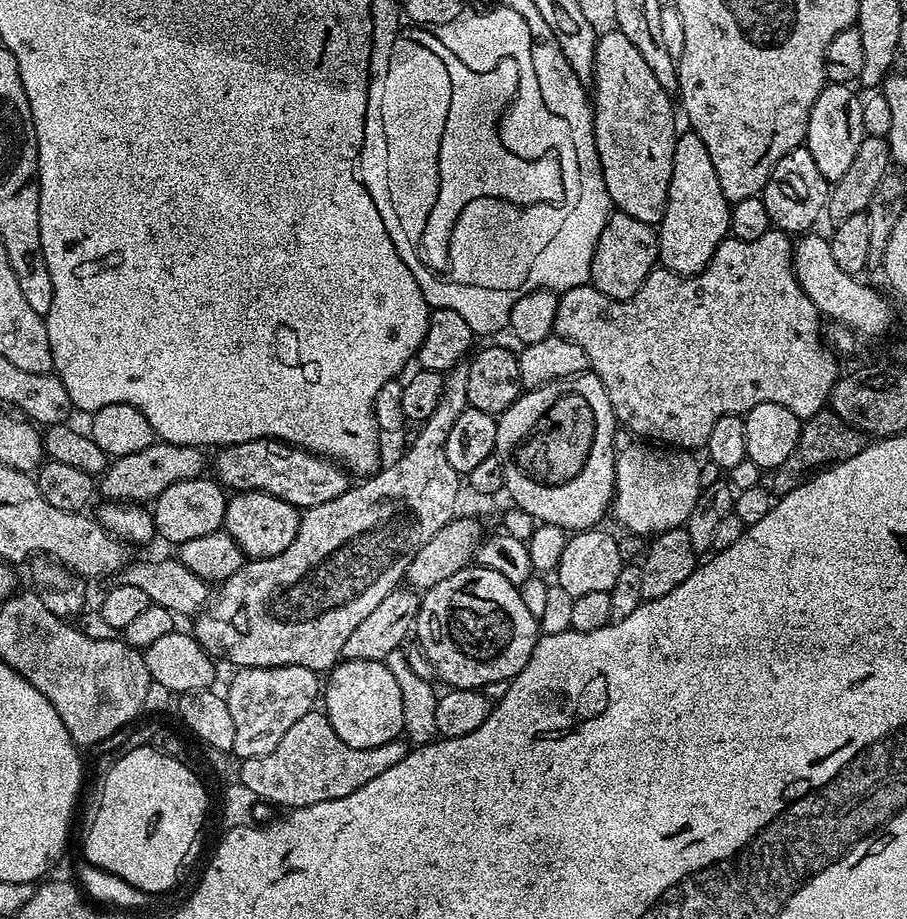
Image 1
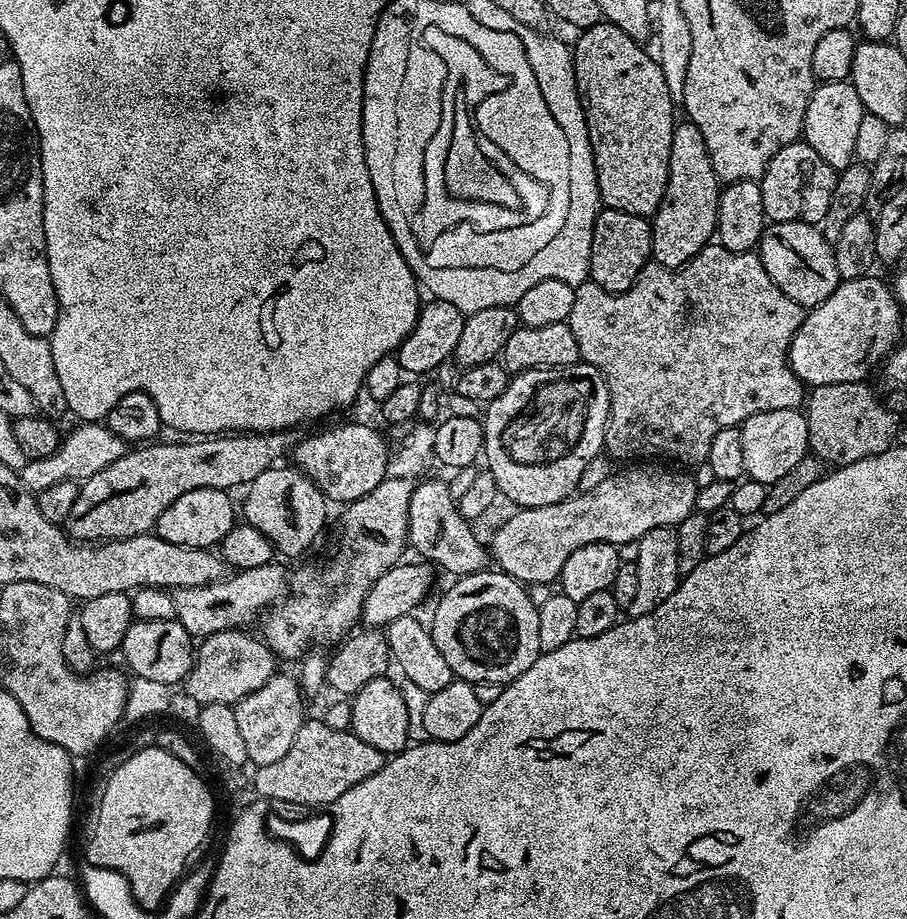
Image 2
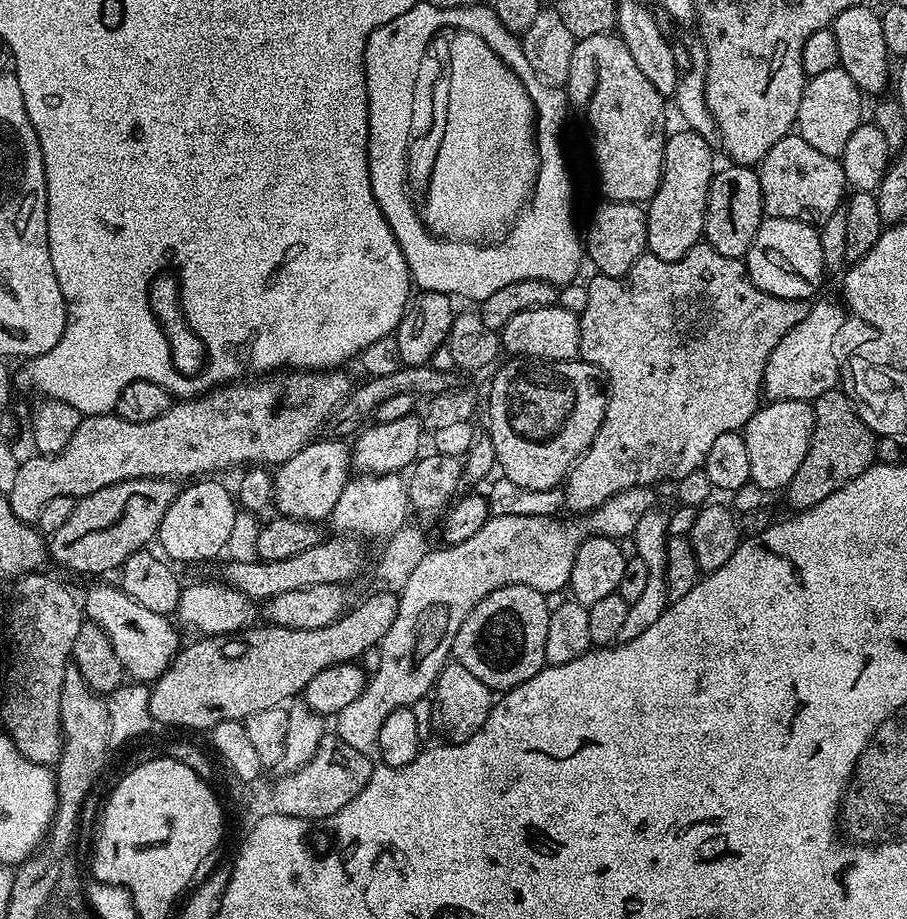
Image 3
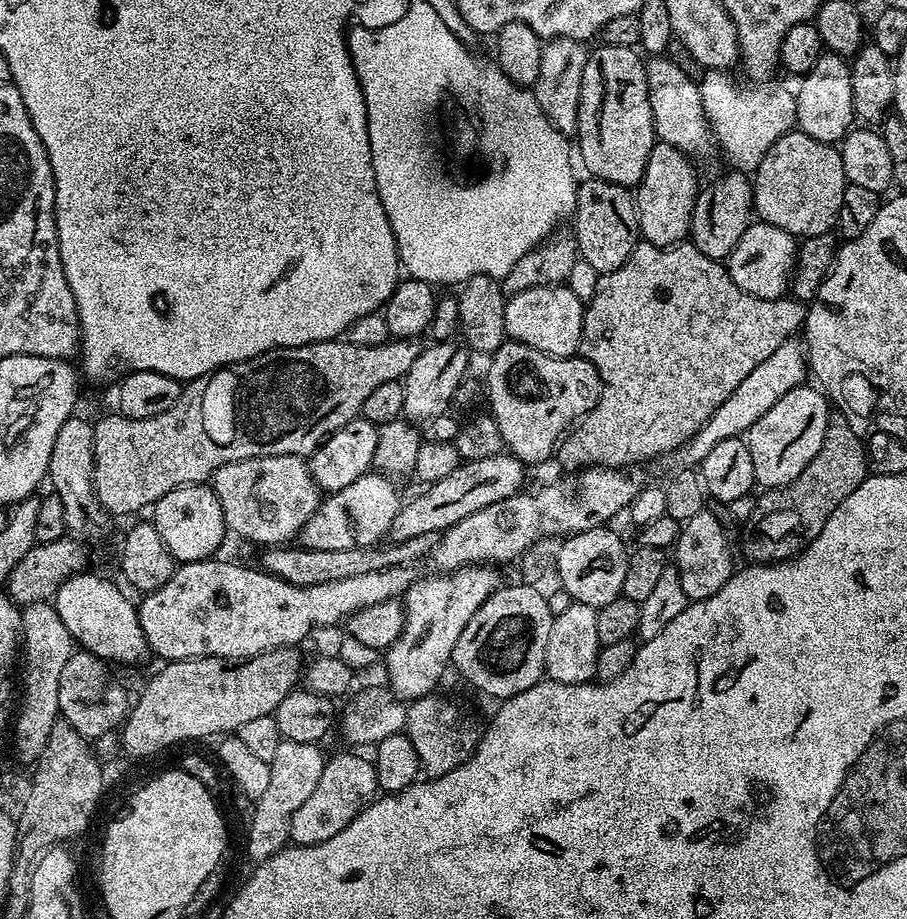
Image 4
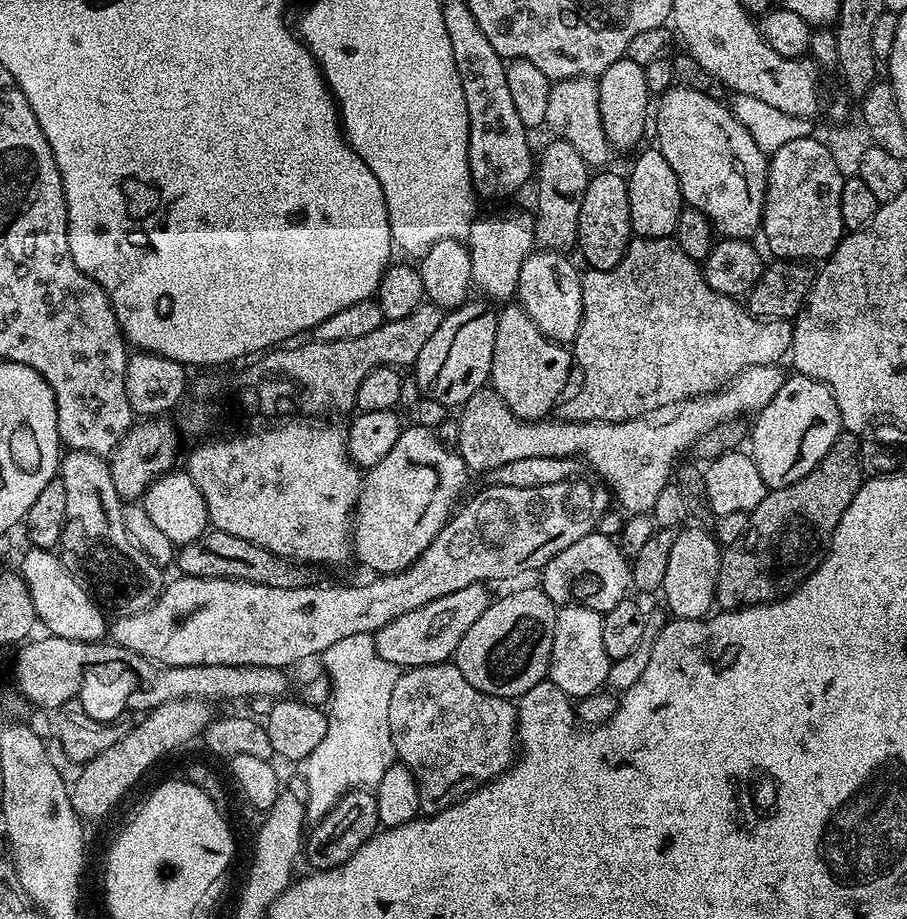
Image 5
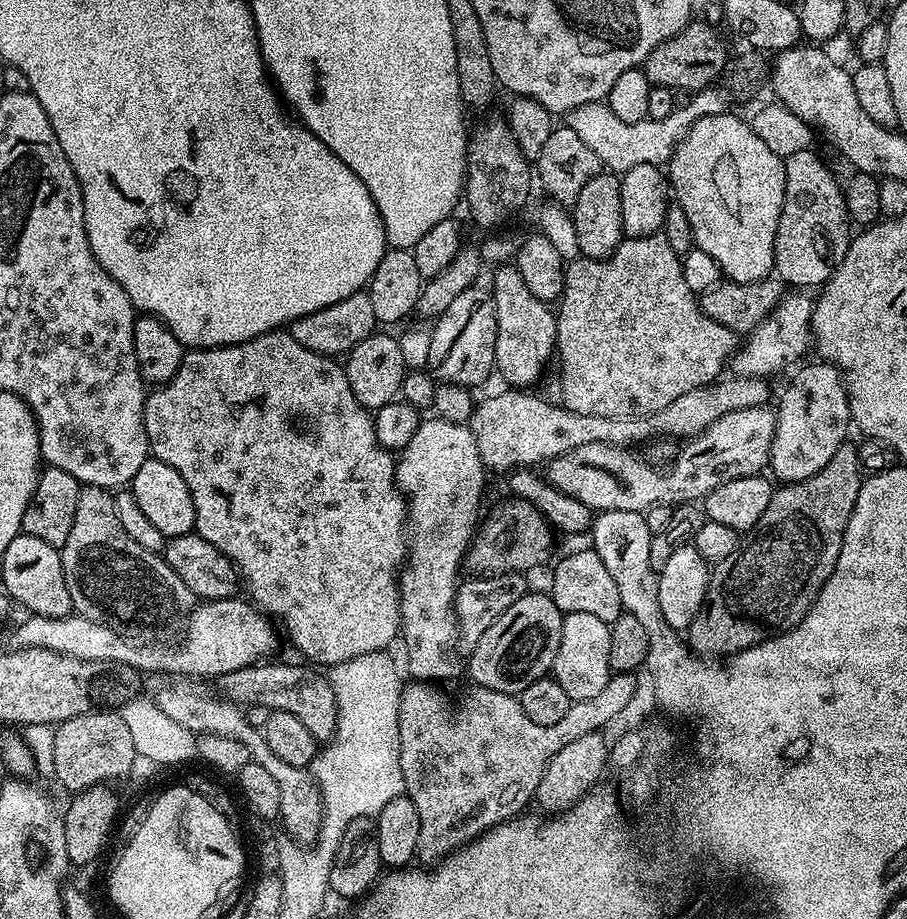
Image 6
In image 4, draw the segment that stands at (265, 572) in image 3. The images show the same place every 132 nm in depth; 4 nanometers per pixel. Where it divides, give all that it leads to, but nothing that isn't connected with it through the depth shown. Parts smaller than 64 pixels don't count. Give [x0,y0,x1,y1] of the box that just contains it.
[390,454,526,541]

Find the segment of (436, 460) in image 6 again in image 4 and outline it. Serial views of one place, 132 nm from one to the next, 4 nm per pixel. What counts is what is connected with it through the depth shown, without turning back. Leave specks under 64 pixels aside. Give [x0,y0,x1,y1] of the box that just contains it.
[298,470,402,550]

